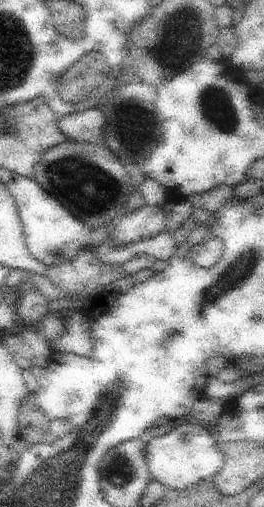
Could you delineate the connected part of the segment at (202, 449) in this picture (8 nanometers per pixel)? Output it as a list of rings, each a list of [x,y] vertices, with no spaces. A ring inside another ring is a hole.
[[[185,422],[183,426],[157,436],[147,444],[144,450],[147,471],[165,489],[186,490],[199,482],[212,483],[224,464],[223,454],[218,450],[216,442],[210,426]]]

